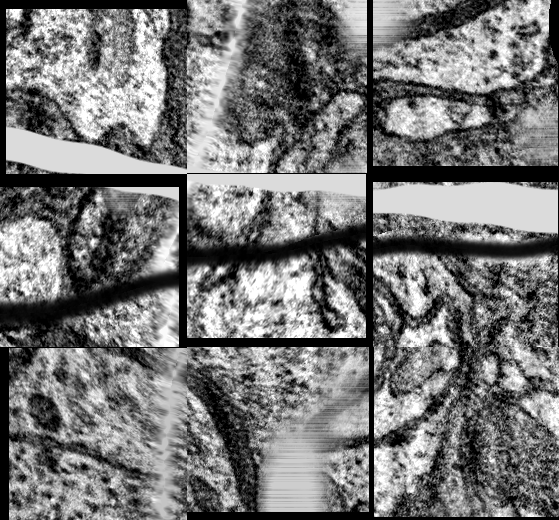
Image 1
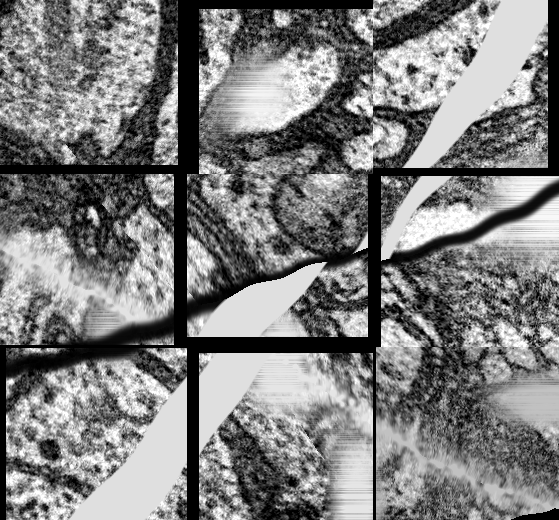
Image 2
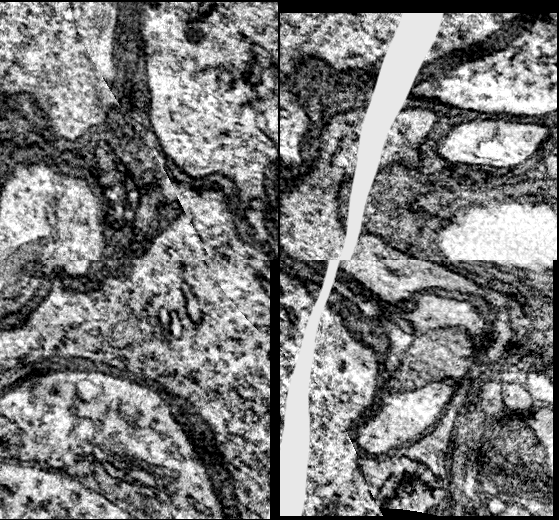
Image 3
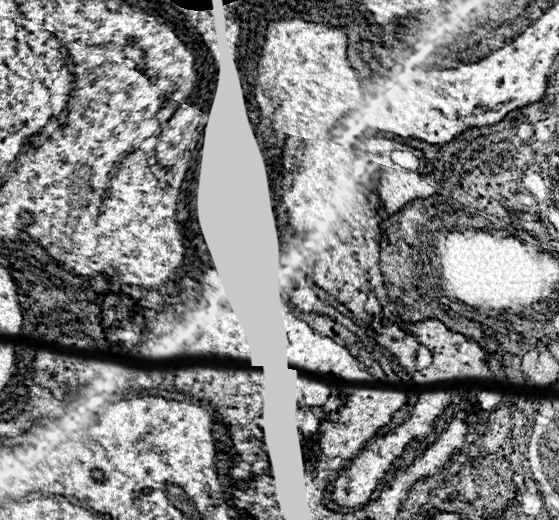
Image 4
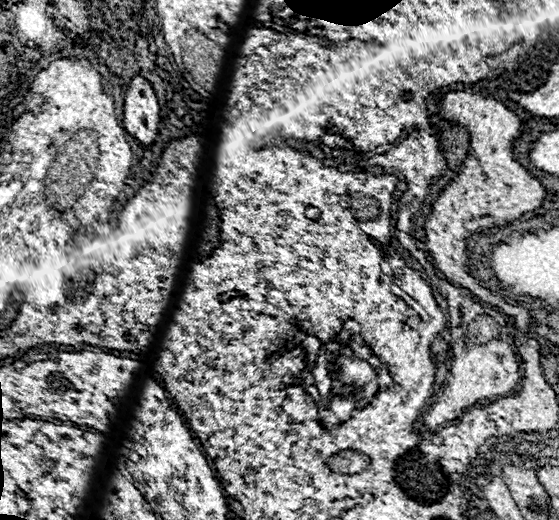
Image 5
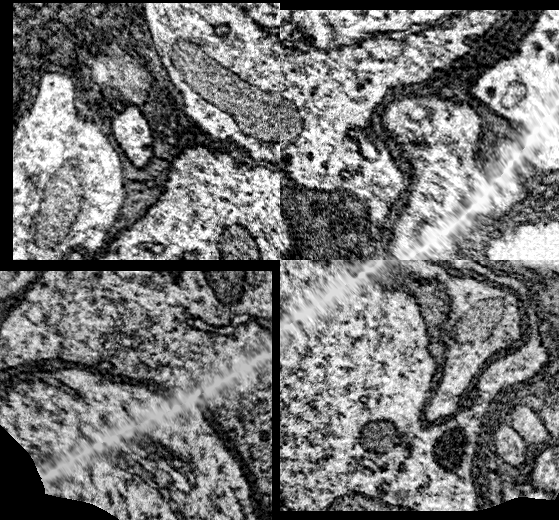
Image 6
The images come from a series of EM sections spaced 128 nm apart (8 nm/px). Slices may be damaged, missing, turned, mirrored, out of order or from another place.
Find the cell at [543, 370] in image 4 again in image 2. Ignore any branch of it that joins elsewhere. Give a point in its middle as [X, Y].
[480, 346]

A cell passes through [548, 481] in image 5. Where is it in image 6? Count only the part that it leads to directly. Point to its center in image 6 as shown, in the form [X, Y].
[558, 424]

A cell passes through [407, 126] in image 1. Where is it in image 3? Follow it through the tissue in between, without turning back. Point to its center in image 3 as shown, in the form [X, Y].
[502, 144]

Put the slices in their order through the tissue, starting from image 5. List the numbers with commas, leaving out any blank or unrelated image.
5, 6, 3, 1, 2, 4

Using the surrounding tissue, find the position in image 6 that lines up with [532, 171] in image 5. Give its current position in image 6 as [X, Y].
[547, 161]

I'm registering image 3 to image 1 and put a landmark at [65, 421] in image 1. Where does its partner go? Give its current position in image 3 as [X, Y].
[27, 451]

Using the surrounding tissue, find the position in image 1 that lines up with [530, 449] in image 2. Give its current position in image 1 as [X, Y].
[541, 444]

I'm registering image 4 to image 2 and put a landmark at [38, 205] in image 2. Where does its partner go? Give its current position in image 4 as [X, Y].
[61, 283]

